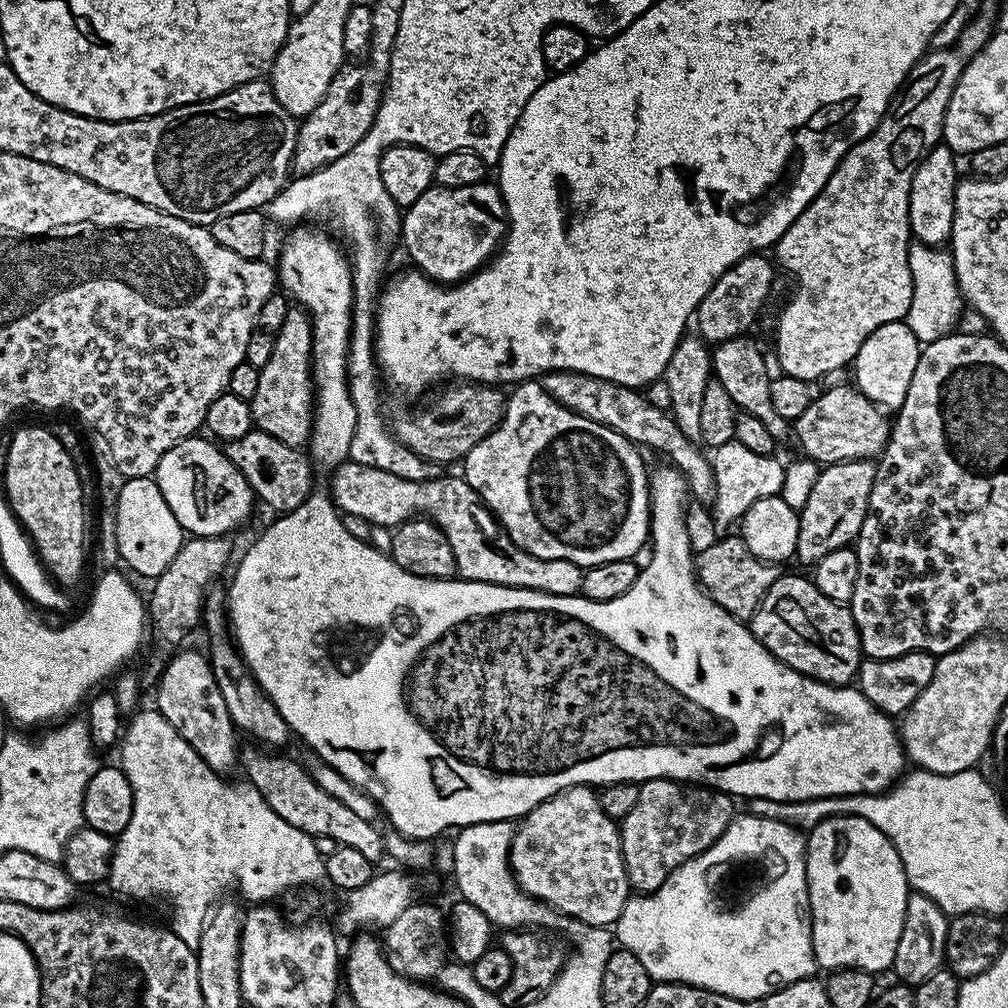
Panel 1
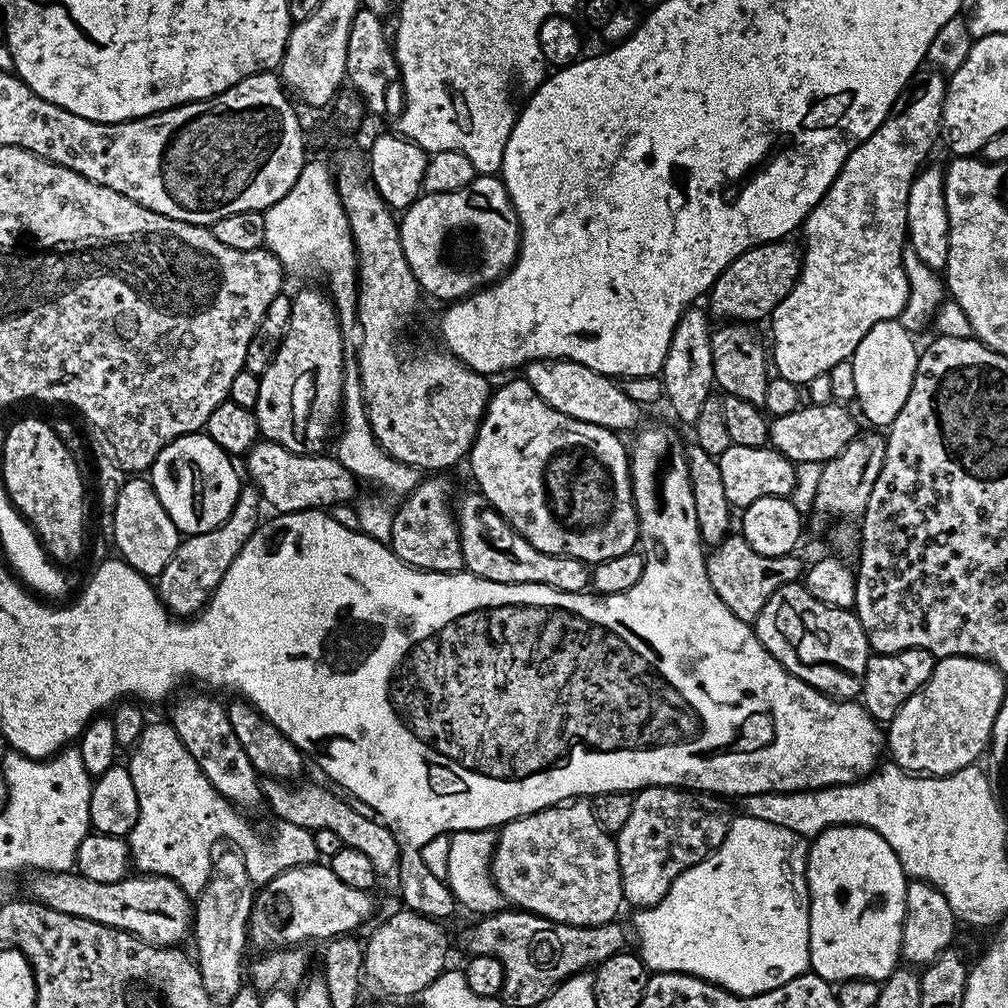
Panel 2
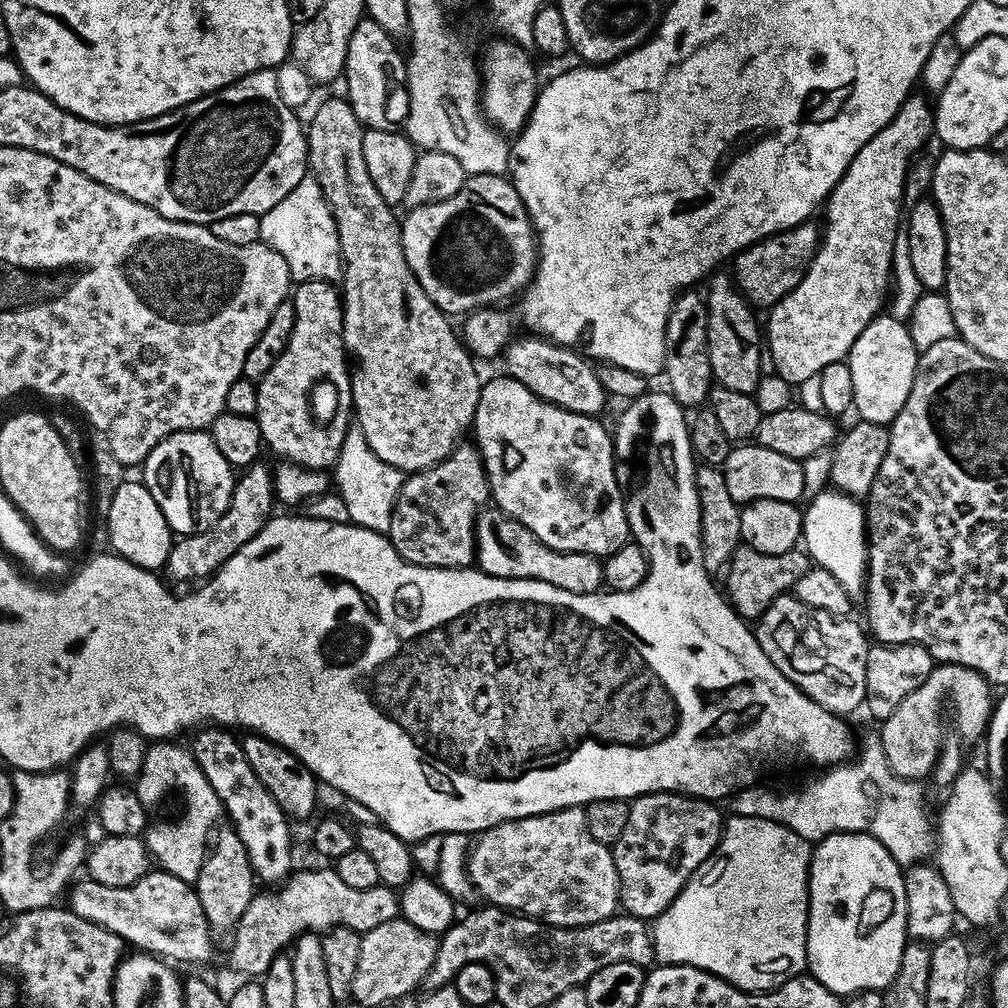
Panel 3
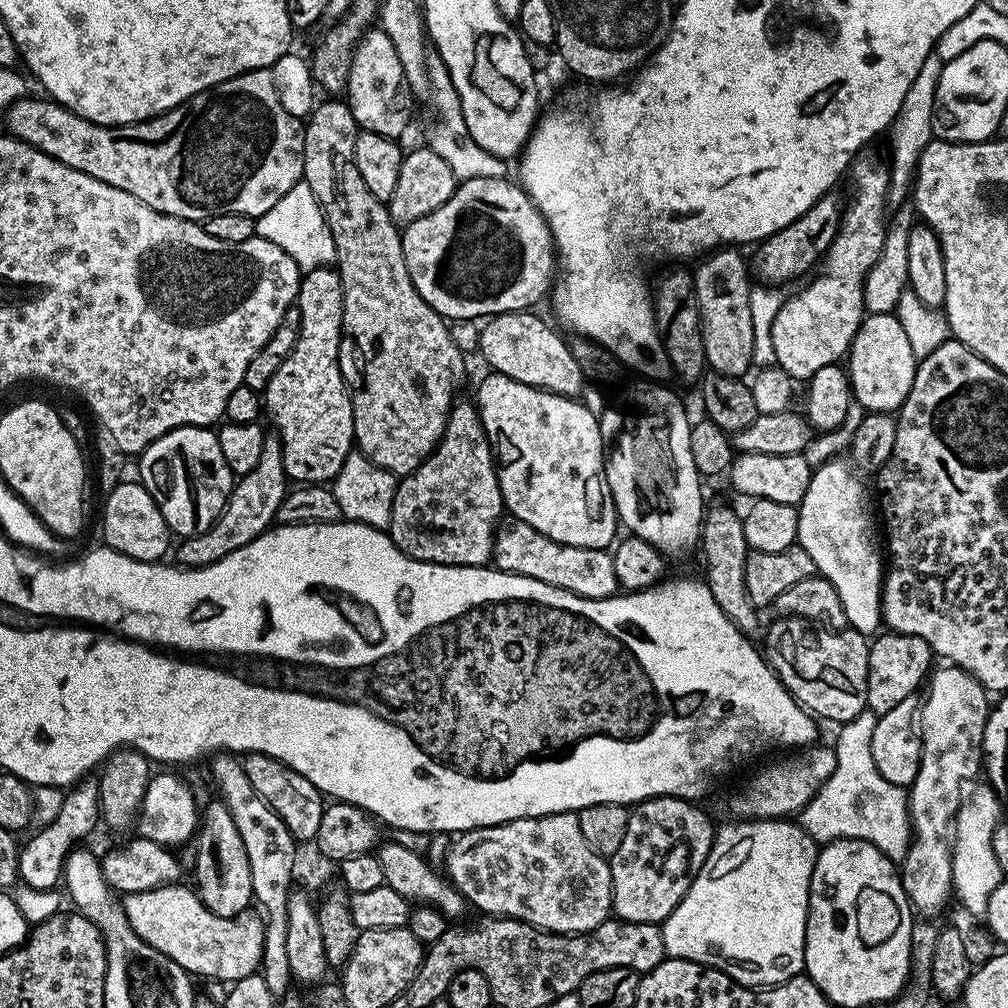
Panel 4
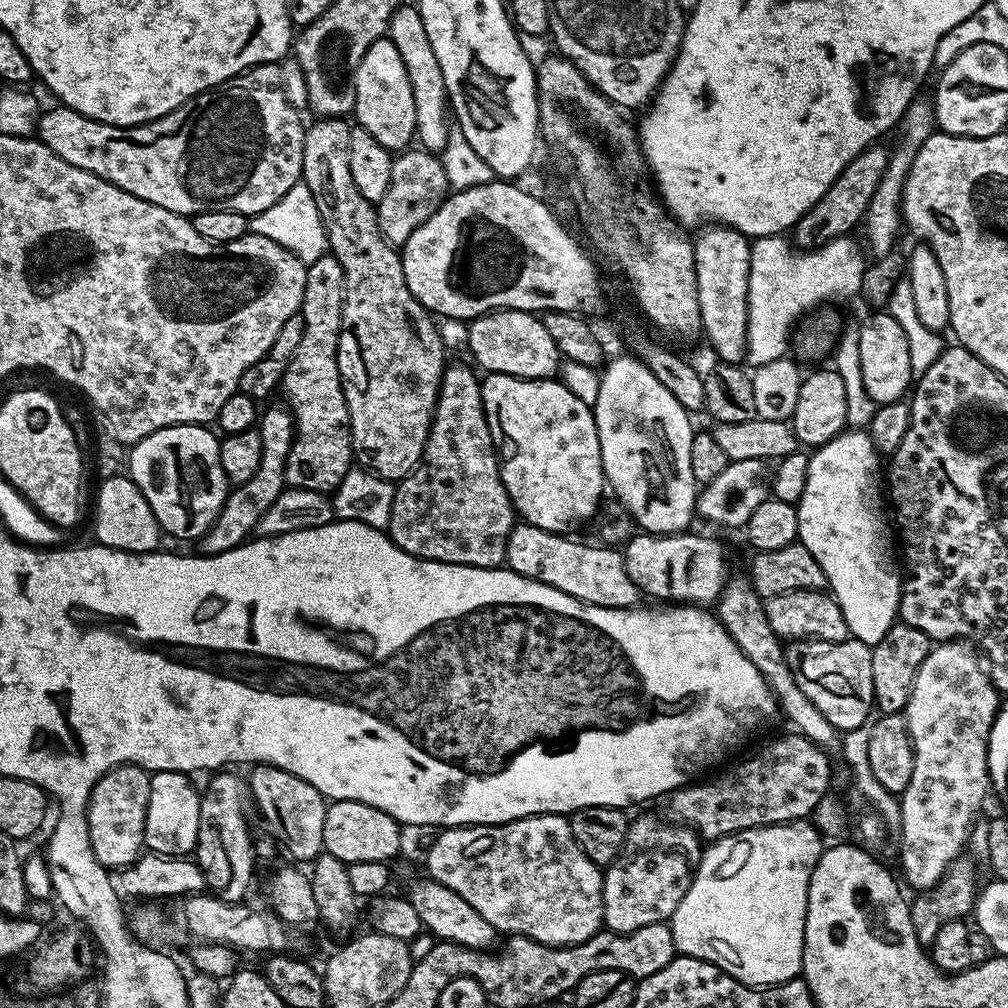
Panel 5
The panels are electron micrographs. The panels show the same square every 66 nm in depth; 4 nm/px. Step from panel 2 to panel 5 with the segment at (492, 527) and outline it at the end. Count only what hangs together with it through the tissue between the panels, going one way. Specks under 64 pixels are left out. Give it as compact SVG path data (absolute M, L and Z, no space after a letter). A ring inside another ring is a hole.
M517 522L512 525L504 555L507 567L527 580L554 586L554 590L562 590L562 594L570 594L583 604L603 608L630 608L639 601L636 599L641 599L641 592L626 574L624 557L615 547L601 546L599 543L583 544L570 537L568 534L547 532L533 524Z

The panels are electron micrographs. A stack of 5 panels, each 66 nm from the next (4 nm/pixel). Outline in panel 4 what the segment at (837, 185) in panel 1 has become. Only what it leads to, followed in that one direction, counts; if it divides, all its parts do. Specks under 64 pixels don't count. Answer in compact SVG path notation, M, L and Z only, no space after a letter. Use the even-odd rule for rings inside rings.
M863 156L850 168L852 201L847 201L838 234L822 261L824 276L813 275L813 280L797 296L785 299L772 323L776 364L796 382L808 382L822 367L843 361L866 317L864 279L874 262L878 262L878 254L882 254L890 207L887 202L889 165L876 156Z

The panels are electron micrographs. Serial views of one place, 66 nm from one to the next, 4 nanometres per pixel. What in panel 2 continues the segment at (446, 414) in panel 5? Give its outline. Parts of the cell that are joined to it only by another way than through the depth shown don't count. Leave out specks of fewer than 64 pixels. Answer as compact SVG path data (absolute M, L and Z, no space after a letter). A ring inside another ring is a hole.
M432 474L421 479L420 485L403 497L404 500L392 513L392 539L390 547L393 554L411 568L422 572L465 571L462 558L462 542L460 528L456 524L453 505L448 505L448 491L452 484L447 475Z

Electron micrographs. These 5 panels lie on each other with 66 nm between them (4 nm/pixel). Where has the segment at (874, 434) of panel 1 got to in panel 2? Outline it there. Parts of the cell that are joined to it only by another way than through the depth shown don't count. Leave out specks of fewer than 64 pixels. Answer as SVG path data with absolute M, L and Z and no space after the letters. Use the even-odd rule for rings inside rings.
M840 402L830 404L805 403L790 414L775 417L768 426L768 439L771 447L781 452L793 464L802 462L821 463L837 456L858 434L856 420Z

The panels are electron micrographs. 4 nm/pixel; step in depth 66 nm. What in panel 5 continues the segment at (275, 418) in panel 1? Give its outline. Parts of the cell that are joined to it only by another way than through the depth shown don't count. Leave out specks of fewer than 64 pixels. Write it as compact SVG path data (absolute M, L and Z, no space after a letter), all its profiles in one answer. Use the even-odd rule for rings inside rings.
M326 254L305 267L304 293L298 313L304 319L302 342L298 342L298 350L288 364L282 385L282 393L284 392L285 396L283 399L296 423L296 437L290 446L290 458L286 458L286 470L284 471L284 482L289 488L301 488L302 490L331 494L335 492L344 475L348 473L348 469L354 464L350 418L344 397L344 383L340 381L338 358L336 357L343 309L344 271L336 256Z

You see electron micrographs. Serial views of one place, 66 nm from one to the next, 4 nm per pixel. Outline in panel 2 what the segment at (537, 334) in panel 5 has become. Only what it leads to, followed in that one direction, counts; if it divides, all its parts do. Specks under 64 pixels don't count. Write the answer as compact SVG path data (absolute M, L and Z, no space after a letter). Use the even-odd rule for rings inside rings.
M573 360L532 362L523 369L522 376L536 395L541 396L551 408L570 418L609 428L617 434L631 433L641 423L641 405L636 404L634 398L630 398L630 394L626 394L613 377L598 374L590 370L590 366L582 366Z

